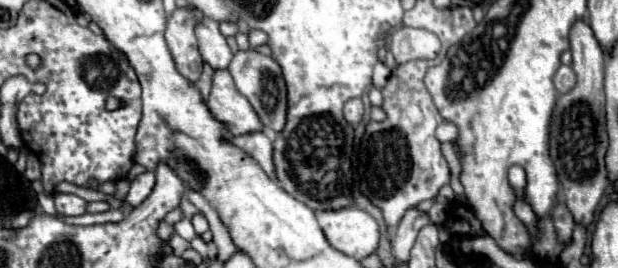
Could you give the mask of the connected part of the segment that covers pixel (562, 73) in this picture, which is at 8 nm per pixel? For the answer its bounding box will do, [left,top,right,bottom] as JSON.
[555,66,575,94]

